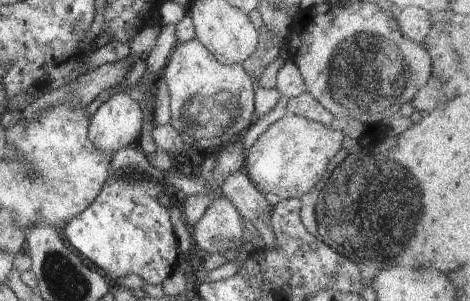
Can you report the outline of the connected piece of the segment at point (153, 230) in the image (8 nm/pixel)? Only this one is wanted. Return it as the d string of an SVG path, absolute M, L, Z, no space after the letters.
M119 169L106 179L92 204L63 226L63 239L107 278L117 280L126 275L136 275L143 278L145 283L162 284L176 268L180 255L179 244L170 223L170 214L163 202L157 198L164 185L149 174L138 177L132 170Z

